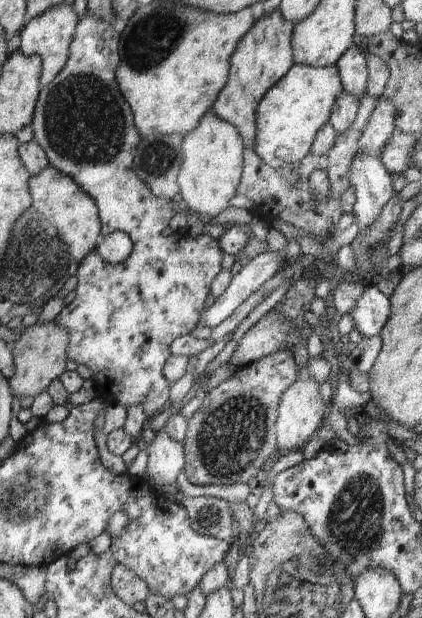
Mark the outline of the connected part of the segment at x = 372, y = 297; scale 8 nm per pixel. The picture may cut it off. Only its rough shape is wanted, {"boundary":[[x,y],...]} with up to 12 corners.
{"boundary":[[365,285],[350,314],[363,337],[379,335],[392,314],[389,297]]}

